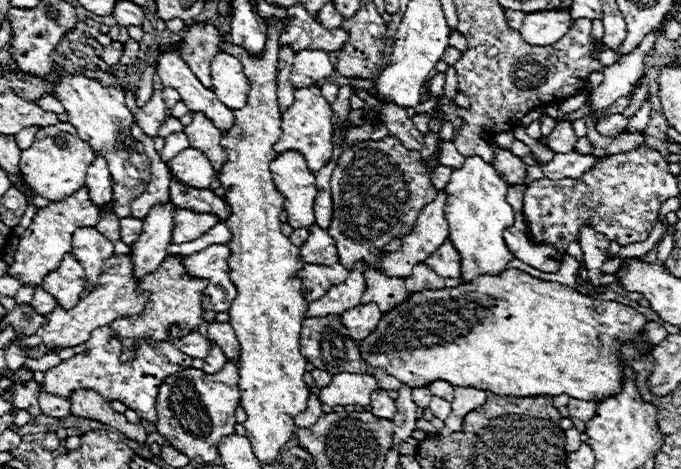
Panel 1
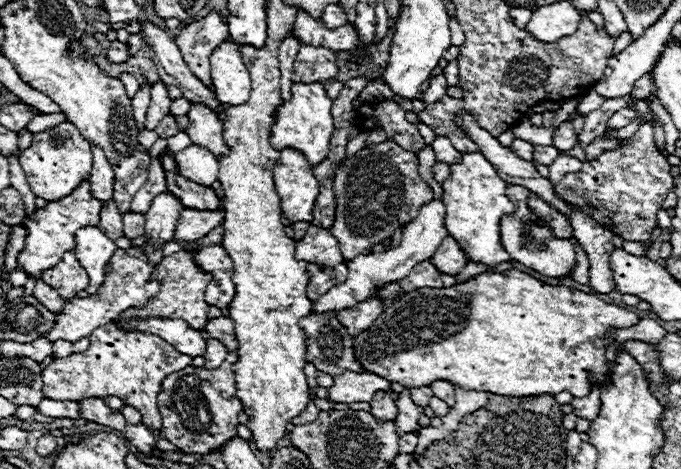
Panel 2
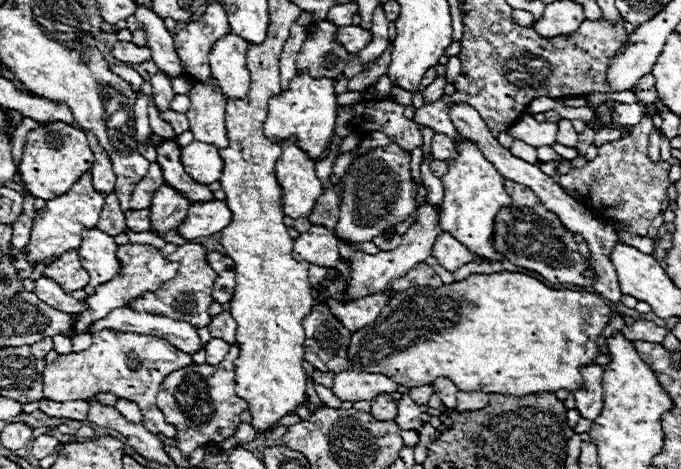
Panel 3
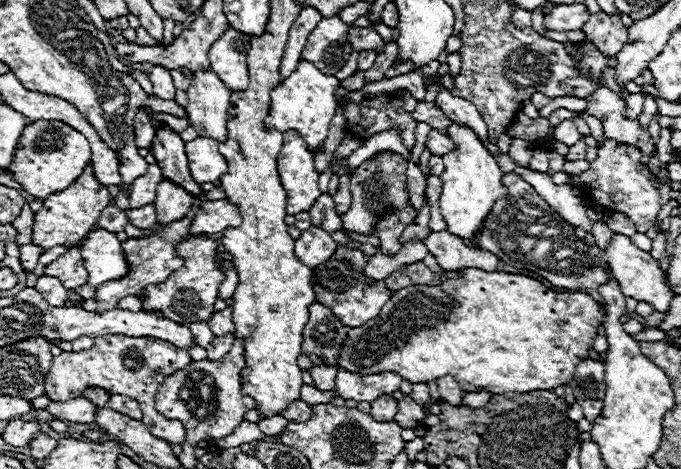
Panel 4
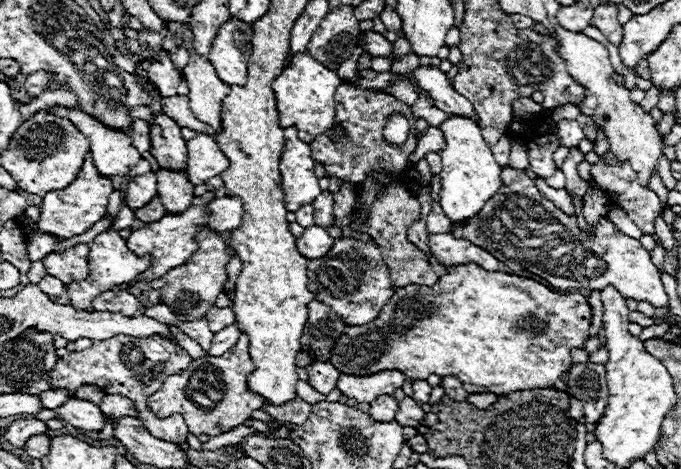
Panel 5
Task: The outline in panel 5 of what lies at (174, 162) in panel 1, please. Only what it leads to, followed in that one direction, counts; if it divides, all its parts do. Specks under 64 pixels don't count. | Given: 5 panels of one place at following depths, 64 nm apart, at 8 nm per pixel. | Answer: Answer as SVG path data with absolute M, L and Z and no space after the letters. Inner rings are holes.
M198 134L196 138L186 142L188 148L188 180L198 186L208 182L210 178L222 174L228 168L228 158L218 148L216 140L206 134Z

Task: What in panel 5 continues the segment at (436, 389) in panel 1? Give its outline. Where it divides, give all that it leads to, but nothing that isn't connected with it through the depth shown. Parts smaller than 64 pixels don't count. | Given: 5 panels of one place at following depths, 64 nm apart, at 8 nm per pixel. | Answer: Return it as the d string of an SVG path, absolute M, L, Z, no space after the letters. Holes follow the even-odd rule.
M444 376L444 378L440 380L440 384L442 384L444 394L446 394L448 398L452 398L454 402L466 402L468 392L464 390L464 386L462 386L462 382L460 382L458 378L454 378L454 376Z

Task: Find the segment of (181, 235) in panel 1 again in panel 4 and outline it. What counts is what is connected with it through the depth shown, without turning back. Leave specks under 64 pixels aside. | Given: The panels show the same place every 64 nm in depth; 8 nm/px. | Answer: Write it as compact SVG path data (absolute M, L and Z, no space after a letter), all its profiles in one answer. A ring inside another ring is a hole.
M206 200L200 204L192 226L190 234L216 234L226 230L228 226L240 226L242 218L238 214L238 208L232 206L226 200Z

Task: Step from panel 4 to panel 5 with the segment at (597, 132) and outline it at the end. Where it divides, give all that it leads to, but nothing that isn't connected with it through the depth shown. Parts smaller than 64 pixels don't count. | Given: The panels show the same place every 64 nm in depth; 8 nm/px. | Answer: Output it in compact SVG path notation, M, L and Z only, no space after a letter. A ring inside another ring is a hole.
M598 126L597 128L597 140L595 143L594 151L600 156L604 156L606 152L610 152L610 144L607 140L607 137L604 134L603 129Z

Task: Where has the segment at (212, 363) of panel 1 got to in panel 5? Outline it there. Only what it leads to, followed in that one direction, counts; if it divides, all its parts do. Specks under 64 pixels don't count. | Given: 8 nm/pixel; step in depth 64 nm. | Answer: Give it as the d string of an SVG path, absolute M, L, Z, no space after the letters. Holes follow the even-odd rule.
M232 324L226 330L214 334L214 340L212 340L212 346L208 350L208 356L222 356L224 352L228 352L236 344L238 336L240 336L240 330L236 328L236 324Z

